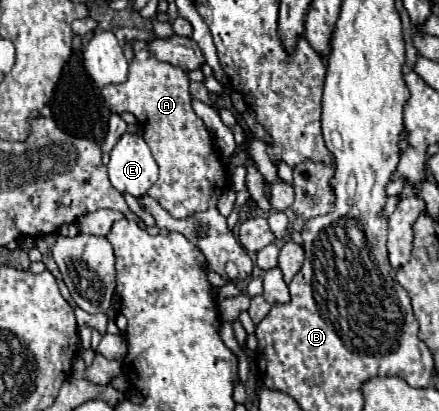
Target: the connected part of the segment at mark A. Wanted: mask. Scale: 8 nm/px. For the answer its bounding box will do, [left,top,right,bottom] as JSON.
[102,42,230,218]

